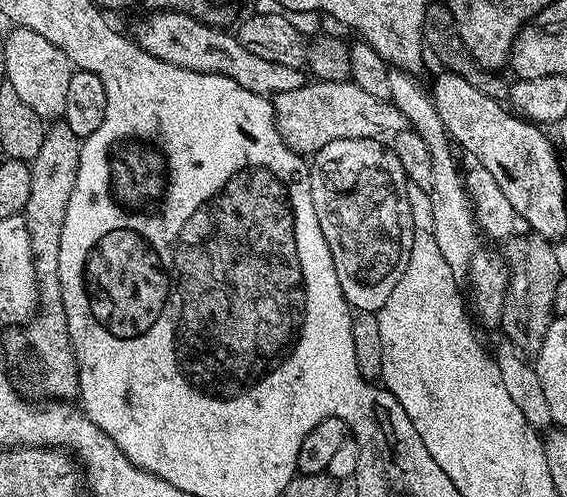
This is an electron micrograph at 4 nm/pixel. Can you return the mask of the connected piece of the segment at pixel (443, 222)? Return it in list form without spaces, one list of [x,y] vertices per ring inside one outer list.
[[[401,68],[390,69],[387,76],[387,88],[389,98],[407,116],[409,129],[417,133],[427,146],[431,154],[432,177],[431,186],[428,188],[431,196],[431,224],[435,232],[435,241],[439,244],[439,252],[443,260],[447,260],[448,267],[457,279],[461,280],[469,273],[471,256],[479,248],[479,231],[477,220],[473,215],[473,203],[469,200],[469,194],[465,190],[463,170],[457,167],[453,159],[454,143],[443,128],[443,120],[439,120],[439,112],[435,112],[435,104],[430,93],[416,82],[412,73]]]

